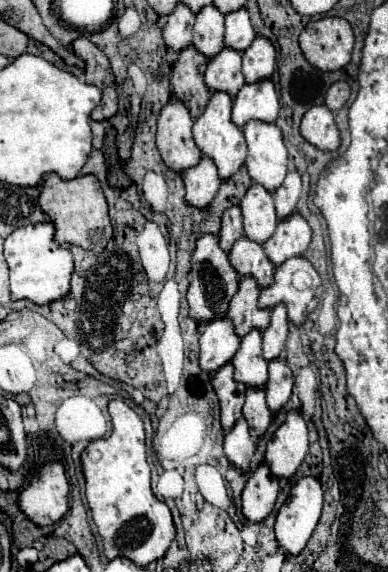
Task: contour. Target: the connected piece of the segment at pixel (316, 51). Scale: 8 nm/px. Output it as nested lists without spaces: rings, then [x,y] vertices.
[[[320,18],[306,24],[300,34],[304,58],[322,72],[334,72],[350,62],[354,34],[344,18]]]

